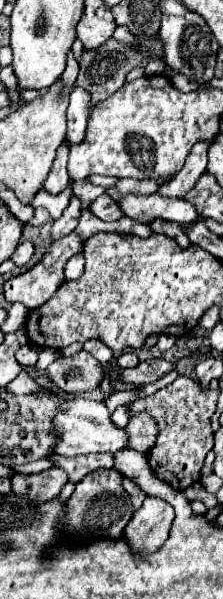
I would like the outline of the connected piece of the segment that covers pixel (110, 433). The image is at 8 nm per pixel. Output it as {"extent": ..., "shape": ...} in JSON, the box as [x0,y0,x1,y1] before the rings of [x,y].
{"extent":[38,392,130,456],"shape":[[[38,392],[38,396],[52,398],[62,408],[62,412],[54,418],[54,428],[56,428],[56,434],[60,440],[60,444],[56,446],[56,454],[62,454],[62,456],[78,456],[78,454],[90,454],[90,452],[112,452],[114,454],[124,448],[130,448],[126,430],[118,428],[112,422],[110,410],[106,408],[104,402],[86,400],[86,398],[62,400],[62,398],[48,394],[48,392]]]}

